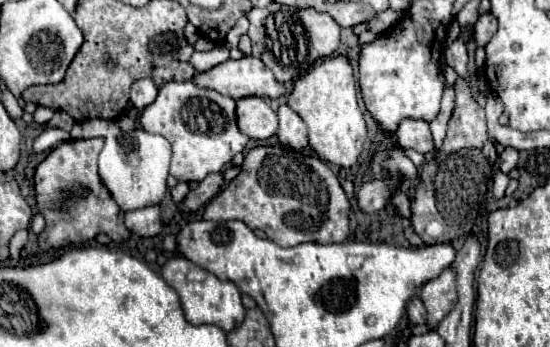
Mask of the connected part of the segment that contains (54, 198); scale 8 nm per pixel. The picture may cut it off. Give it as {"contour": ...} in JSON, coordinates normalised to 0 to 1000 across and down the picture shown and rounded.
{"contour":[[[125,401],[104,418],[64,493],[67,602],[82,625],[82,660],[71,671],[71,712],[107,718],[122,706],[147,706],[191,671],[202,695],[224,700],[235,689],[235,660],[224,643],[224,608],[205,579],[195,539],[176,499],[176,452],[187,424],[184,401]]]}

